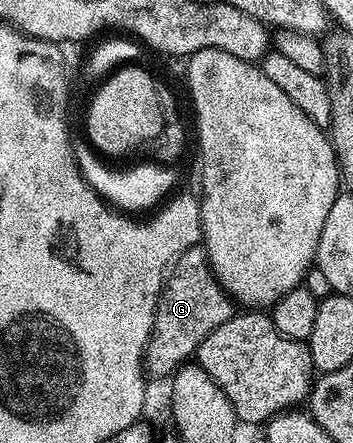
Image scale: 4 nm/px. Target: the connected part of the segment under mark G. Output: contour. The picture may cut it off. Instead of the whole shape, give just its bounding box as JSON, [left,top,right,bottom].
[144,246,235,377]

